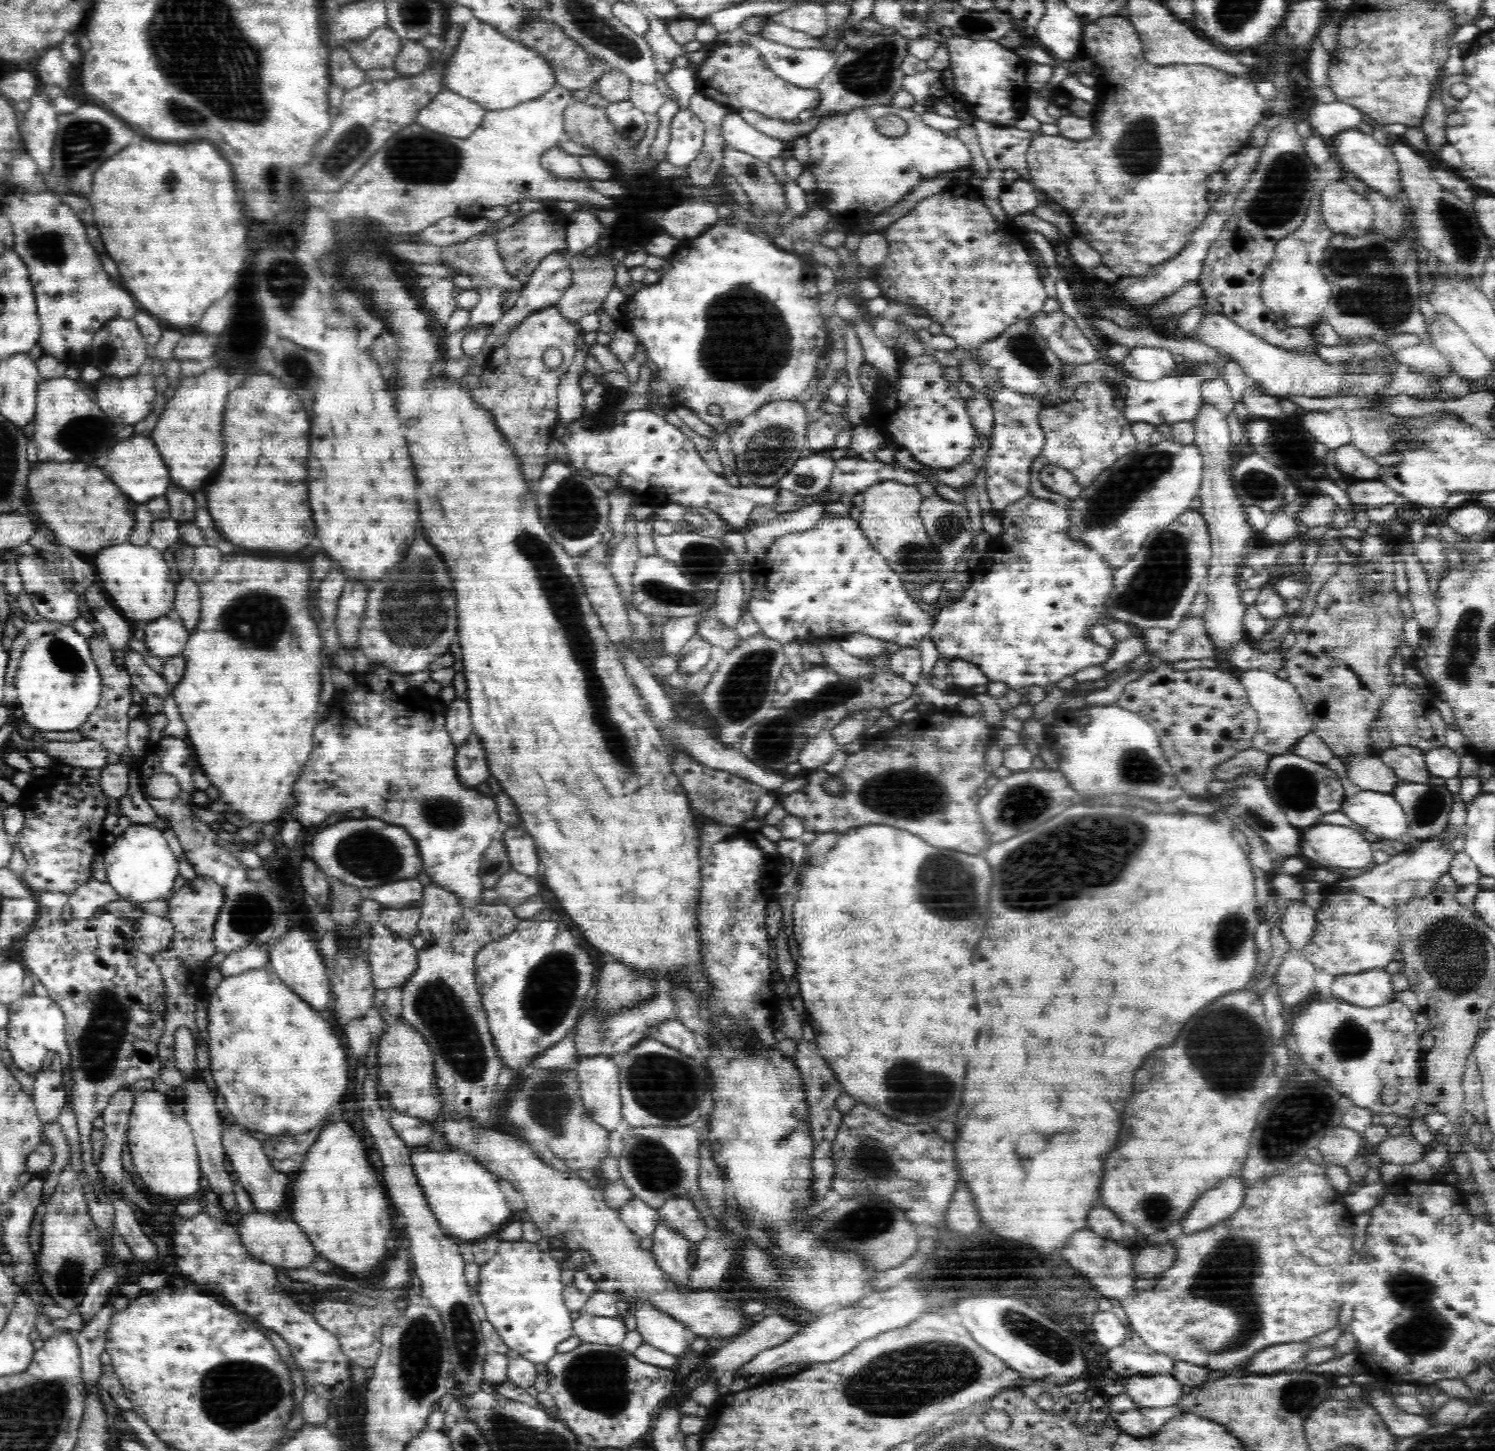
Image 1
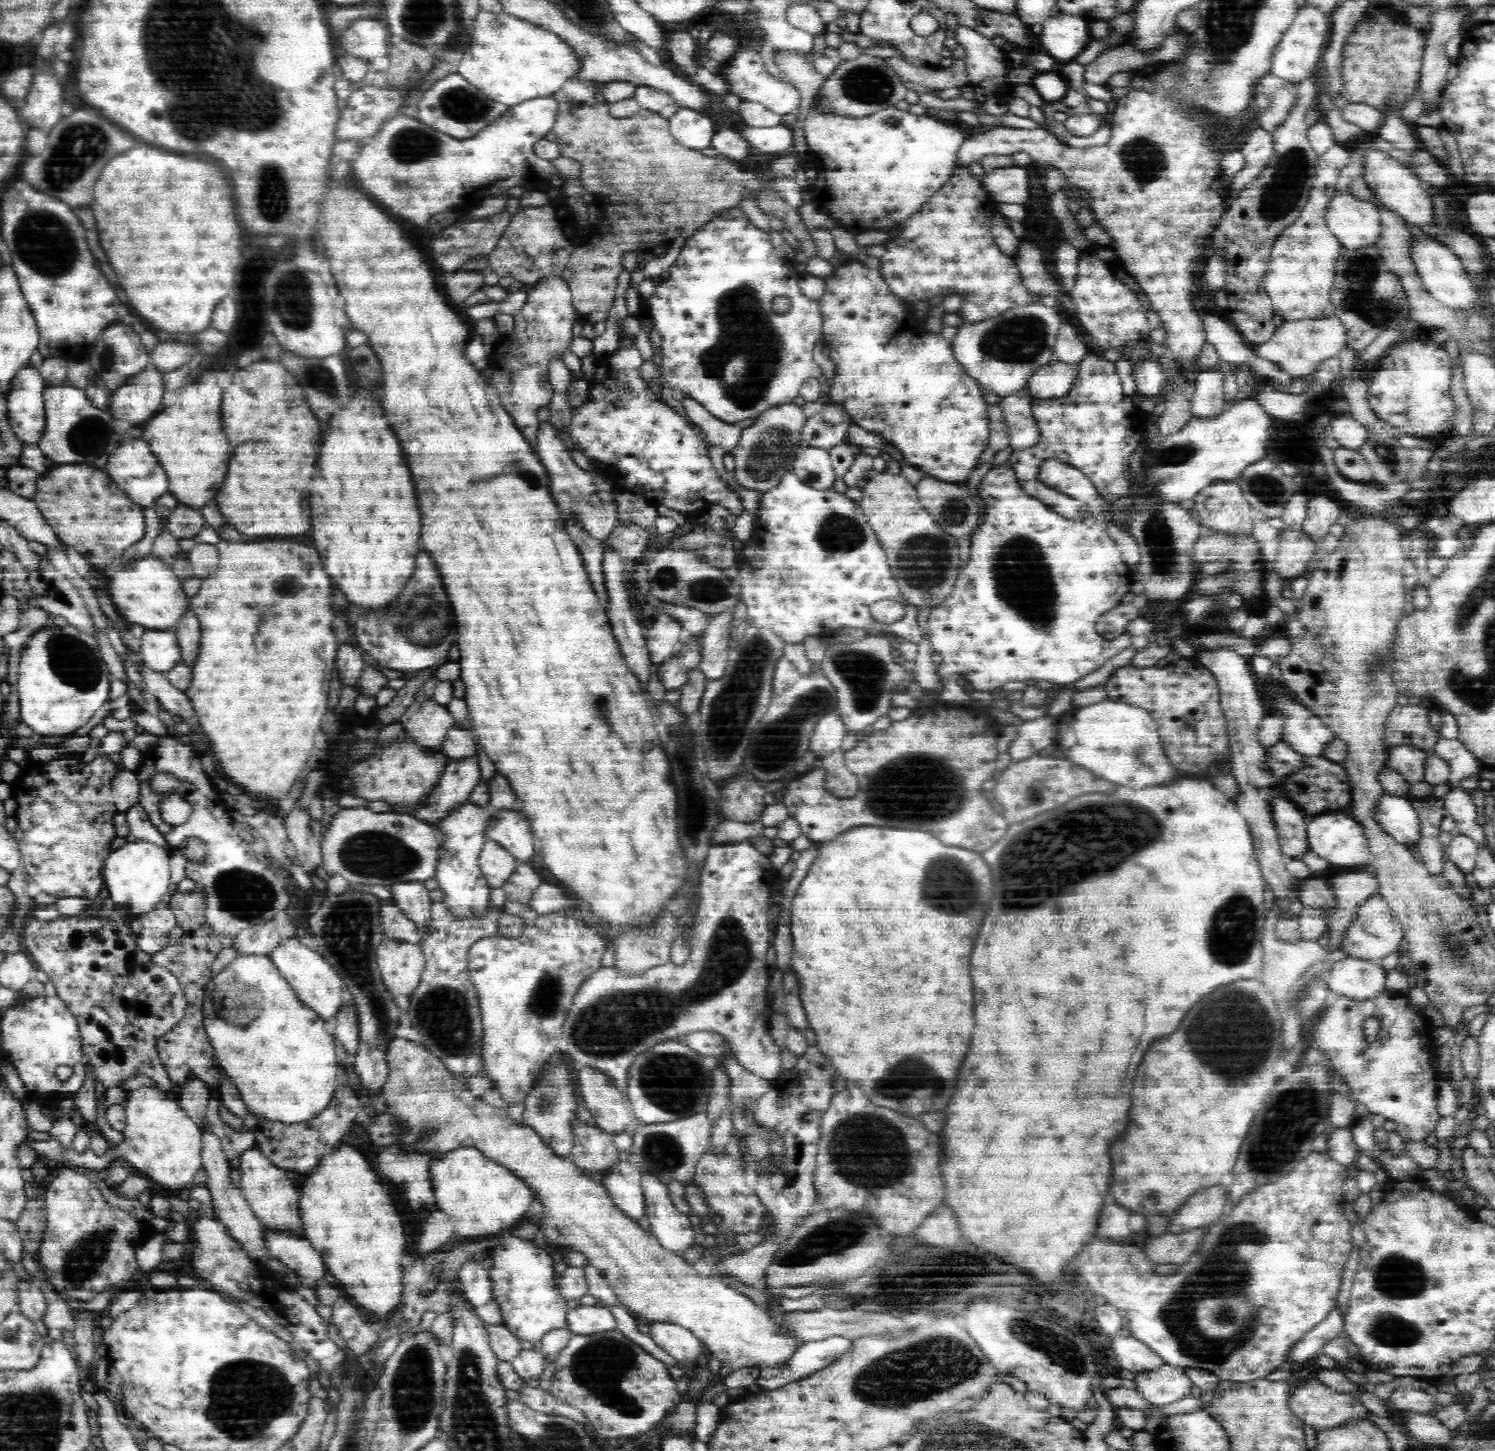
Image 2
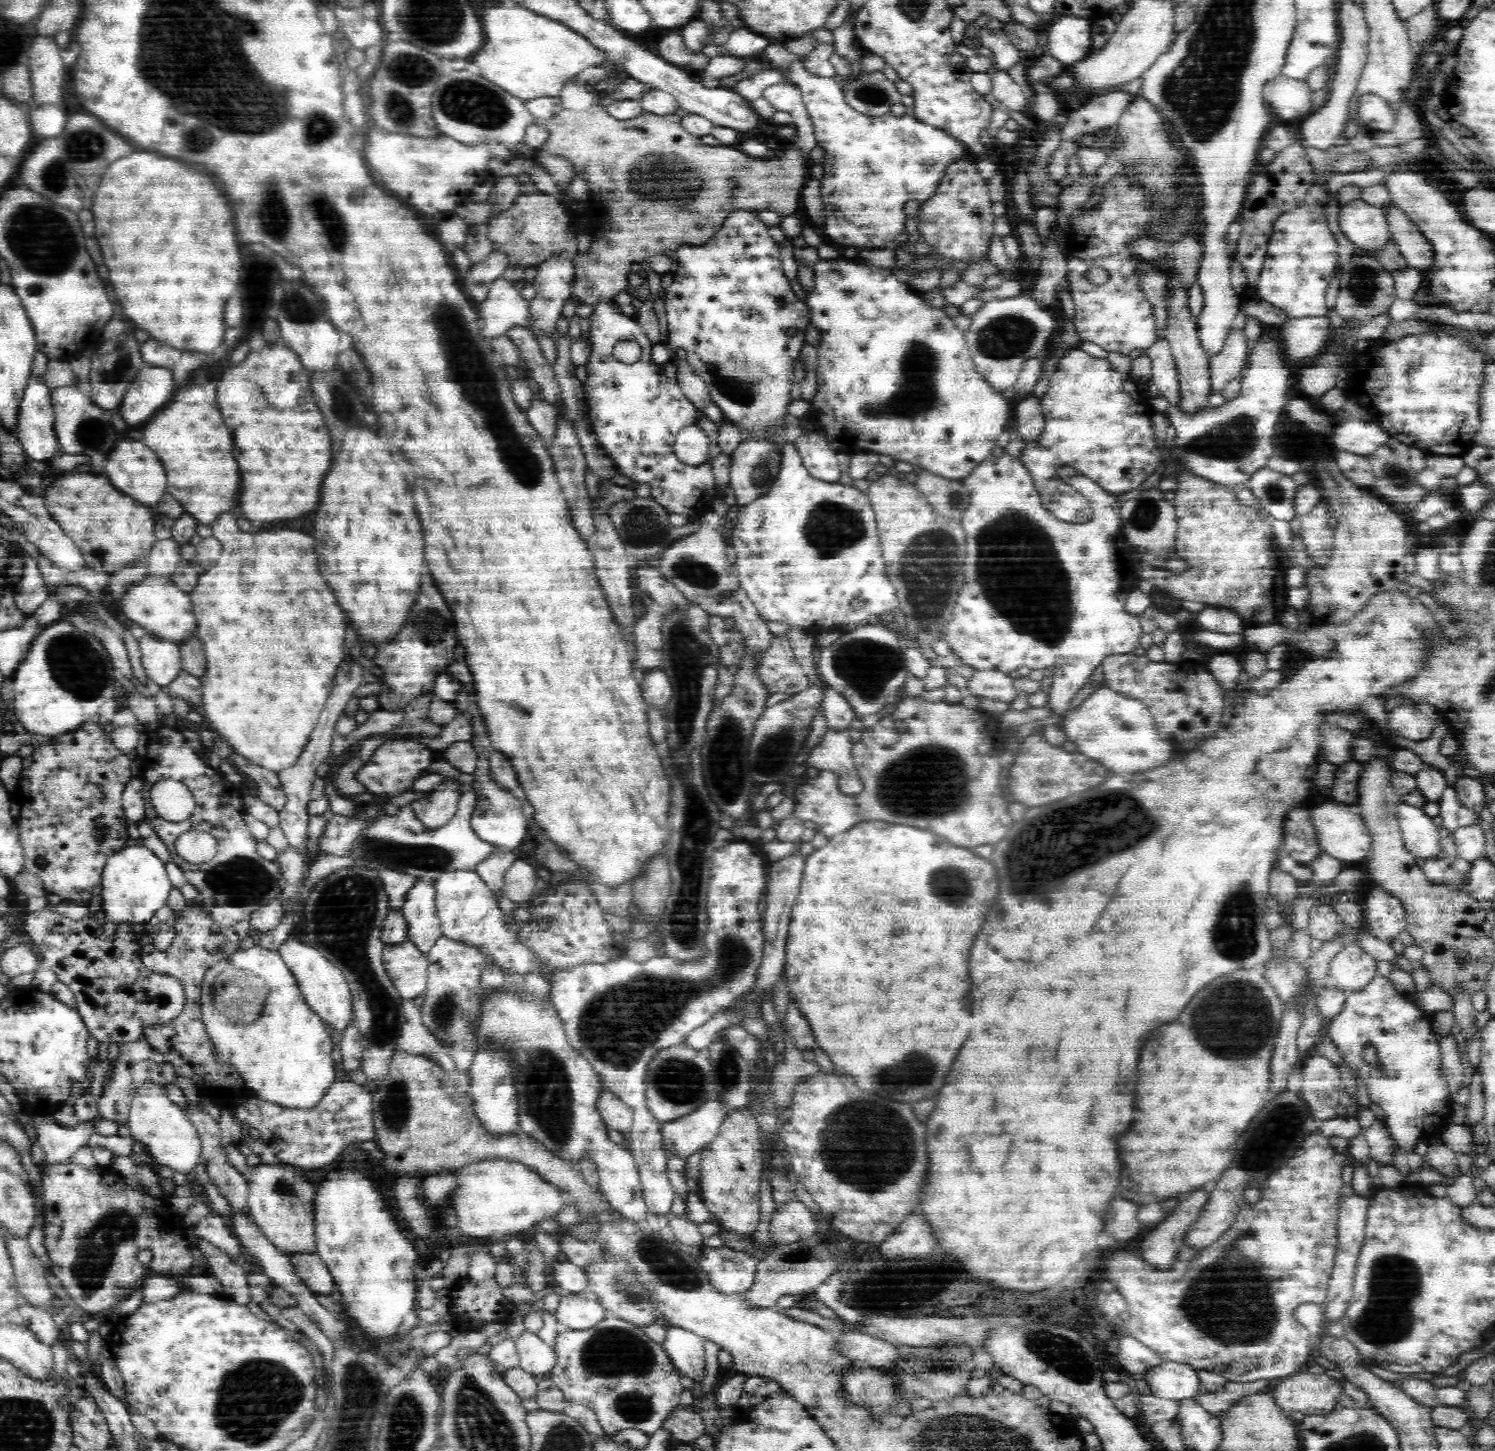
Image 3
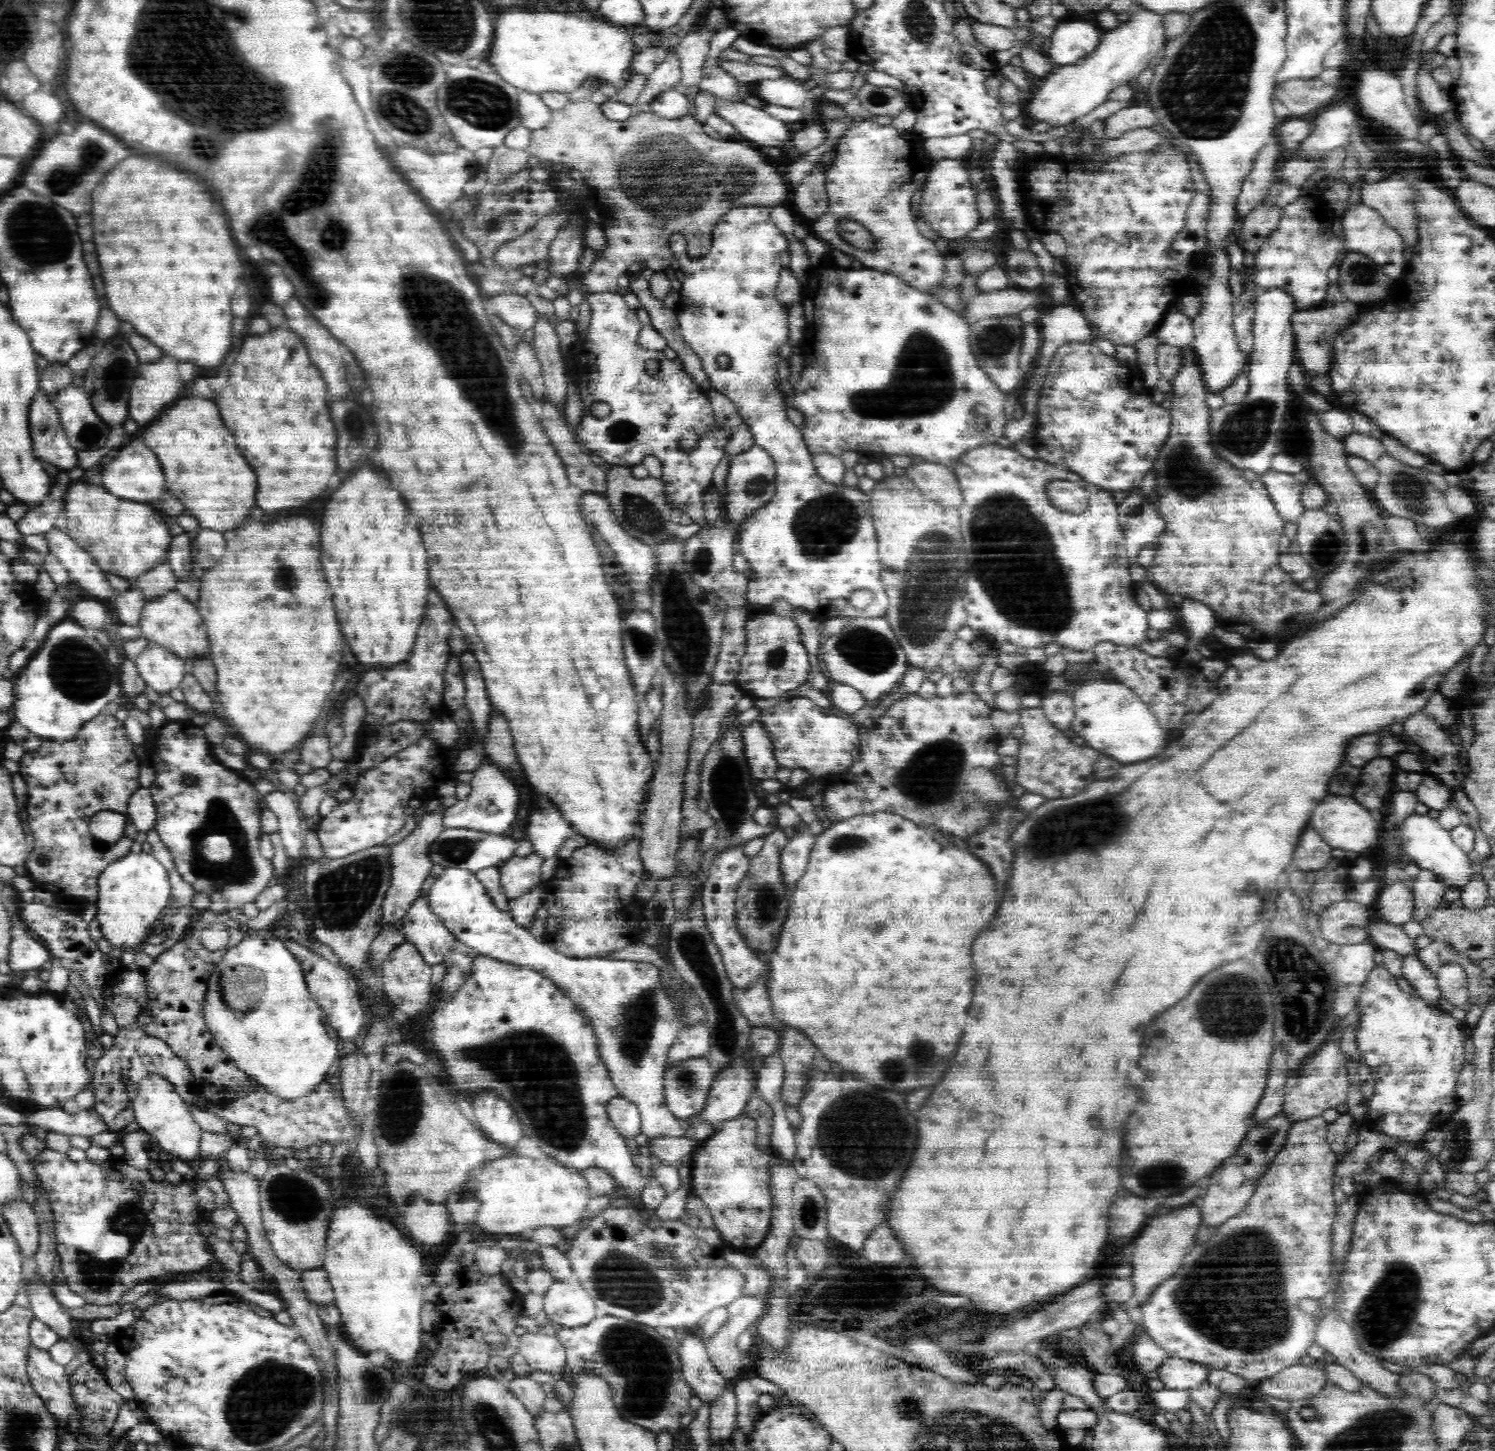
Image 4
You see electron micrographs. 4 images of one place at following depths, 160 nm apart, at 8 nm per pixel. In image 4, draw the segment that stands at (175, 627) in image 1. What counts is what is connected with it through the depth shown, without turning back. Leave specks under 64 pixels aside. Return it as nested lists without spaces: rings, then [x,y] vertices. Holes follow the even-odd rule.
[[[149,643],[135,661],[144,682],[159,693],[166,694],[178,688],[188,673],[186,660],[154,643]]]

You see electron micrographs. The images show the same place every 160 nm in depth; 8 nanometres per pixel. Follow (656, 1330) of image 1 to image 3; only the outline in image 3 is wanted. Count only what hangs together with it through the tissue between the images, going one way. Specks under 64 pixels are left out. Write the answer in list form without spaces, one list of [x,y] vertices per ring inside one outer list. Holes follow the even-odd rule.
[[[667,1326],[662,1347],[683,1376],[701,1382],[706,1364],[704,1341],[705,1338],[685,1328]]]

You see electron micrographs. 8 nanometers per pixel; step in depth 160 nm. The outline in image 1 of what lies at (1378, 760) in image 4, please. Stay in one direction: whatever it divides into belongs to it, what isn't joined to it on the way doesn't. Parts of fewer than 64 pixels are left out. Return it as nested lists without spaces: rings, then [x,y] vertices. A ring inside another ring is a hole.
[[[1294,753],[1272,755],[1267,762],[1263,781],[1271,793],[1272,800],[1284,811],[1287,819],[1302,830],[1316,824],[1324,814],[1340,811],[1351,792],[1349,786],[1338,779],[1335,771],[1328,769],[1323,763]]]

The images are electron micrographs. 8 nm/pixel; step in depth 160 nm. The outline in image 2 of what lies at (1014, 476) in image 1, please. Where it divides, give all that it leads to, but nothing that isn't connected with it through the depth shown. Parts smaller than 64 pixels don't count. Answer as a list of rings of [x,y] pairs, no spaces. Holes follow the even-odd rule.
[[[1024,388],[1003,396],[997,403],[1008,426],[1008,444],[1012,451],[1032,448],[1042,438],[1032,412],[1033,398],[1030,389]]]

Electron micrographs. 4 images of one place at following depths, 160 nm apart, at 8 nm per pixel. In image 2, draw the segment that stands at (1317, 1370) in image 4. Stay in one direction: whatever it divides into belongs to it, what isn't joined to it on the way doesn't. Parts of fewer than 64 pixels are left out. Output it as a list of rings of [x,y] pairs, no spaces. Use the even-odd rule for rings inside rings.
[[[1317,1378],[1295,1386],[1292,1390],[1289,1407],[1294,1415],[1316,1432],[1321,1432],[1321,1429],[1336,1429],[1338,1426],[1344,1425],[1346,1420],[1357,1420],[1358,1417],[1367,1420],[1369,1412],[1358,1398],[1352,1397],[1348,1393],[1338,1393],[1318,1381]]]

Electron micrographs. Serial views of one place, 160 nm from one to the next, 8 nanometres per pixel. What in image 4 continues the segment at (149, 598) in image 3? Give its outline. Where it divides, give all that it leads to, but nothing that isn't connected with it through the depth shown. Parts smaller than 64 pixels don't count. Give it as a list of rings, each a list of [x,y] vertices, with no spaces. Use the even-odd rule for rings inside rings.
[[[176,590],[170,591],[156,597],[156,600],[147,601],[144,607],[139,626],[142,636],[150,643],[172,651],[186,662],[210,656],[208,636],[206,636],[206,626],[202,624],[202,616],[195,604],[190,603],[184,595]]]

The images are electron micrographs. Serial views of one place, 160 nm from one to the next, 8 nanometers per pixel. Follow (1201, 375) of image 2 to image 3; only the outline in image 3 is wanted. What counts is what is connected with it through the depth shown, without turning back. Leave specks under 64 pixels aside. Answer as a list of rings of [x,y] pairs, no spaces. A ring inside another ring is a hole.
[[[1243,330],[1231,332],[1223,351],[1209,357],[1211,367],[1211,393],[1220,393],[1226,382],[1240,376],[1246,366],[1246,335]]]

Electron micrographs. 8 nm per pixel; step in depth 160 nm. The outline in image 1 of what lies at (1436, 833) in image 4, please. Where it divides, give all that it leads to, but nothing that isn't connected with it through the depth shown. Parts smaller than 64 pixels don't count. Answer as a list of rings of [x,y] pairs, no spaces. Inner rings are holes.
[[[1353,790],[1341,811],[1358,826],[1382,839],[1397,840],[1407,830],[1407,815],[1391,793]]]

